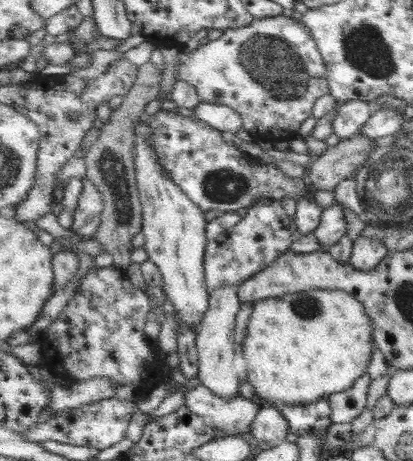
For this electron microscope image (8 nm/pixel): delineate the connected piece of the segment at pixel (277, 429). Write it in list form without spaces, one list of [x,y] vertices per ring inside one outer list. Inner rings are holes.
[[[280,406],[262,407],[251,427],[251,434],[257,440],[280,445],[292,437],[288,420]]]

